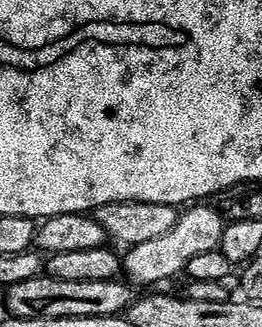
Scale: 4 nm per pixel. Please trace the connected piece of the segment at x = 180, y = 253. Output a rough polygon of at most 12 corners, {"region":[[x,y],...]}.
{"region":[[211,204],[180,213],[157,240],[121,258],[126,281],[162,287],[218,250],[225,218]]}

